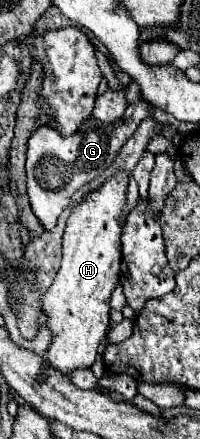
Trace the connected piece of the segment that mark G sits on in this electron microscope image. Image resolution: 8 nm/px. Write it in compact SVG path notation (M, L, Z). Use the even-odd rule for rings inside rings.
M140 98L130 104L122 120L102 124L96 118L84 120L70 136L62 136L48 126L40 126L28 140L26 152L26 184L30 206L44 228L54 228L62 210L70 204L70 196L86 182L98 178L116 158L120 146L134 134L138 124L150 116L152 104Z

